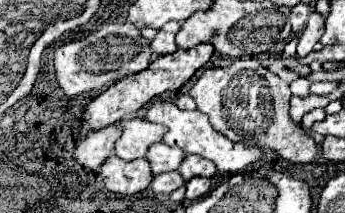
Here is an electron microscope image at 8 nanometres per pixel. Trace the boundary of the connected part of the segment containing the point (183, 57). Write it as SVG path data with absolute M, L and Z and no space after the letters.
M198 44L198 46L190 48L190 50L182 50L180 48L180 50L176 50L170 56L158 56L150 64L150 70L144 70L144 72L138 72L138 74L132 74L132 76L126 76L124 80L120 80L114 86L110 86L104 94L100 94L98 98L90 100L88 106L86 106L86 112L84 112L84 120L82 120L80 130L82 132L86 132L86 130L100 130L102 126L120 122L124 116L130 118L144 104L148 104L154 96L158 96L162 92L168 92L168 90L170 92L180 90L194 76L194 72L200 70L210 60L212 52L214 52L214 46L212 44Z

